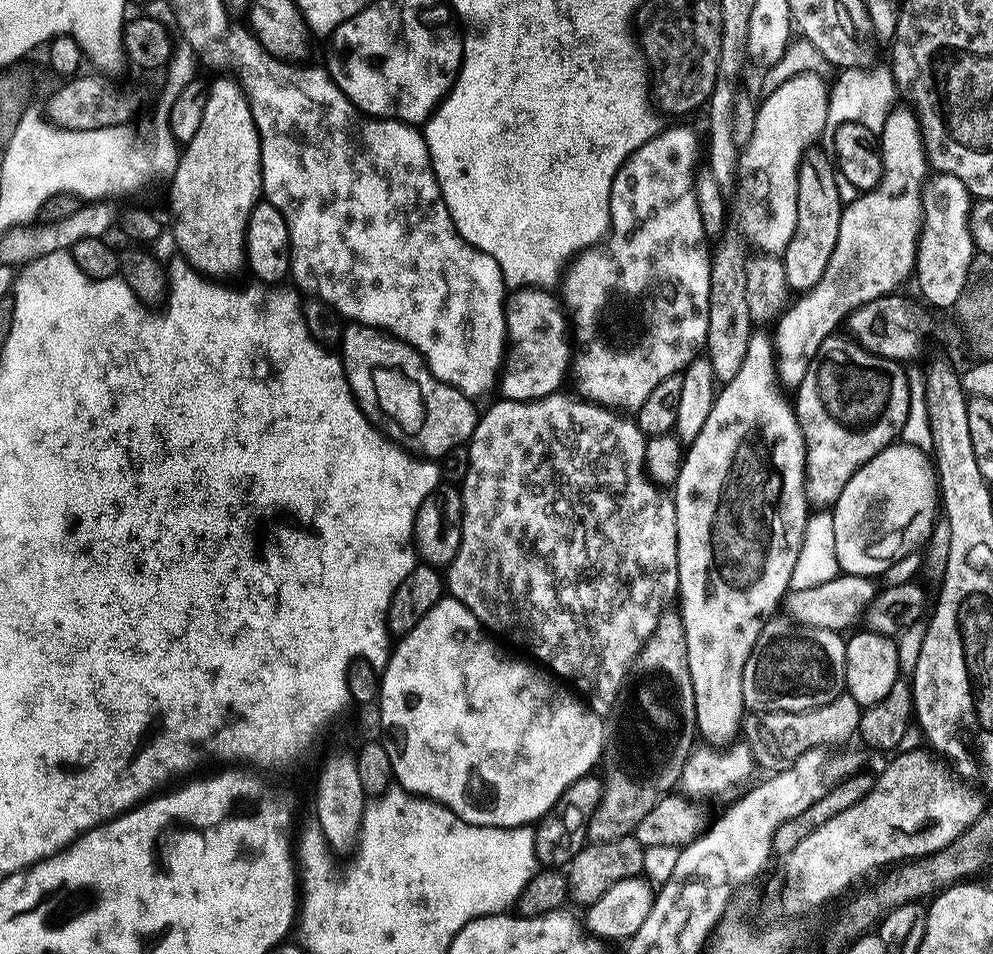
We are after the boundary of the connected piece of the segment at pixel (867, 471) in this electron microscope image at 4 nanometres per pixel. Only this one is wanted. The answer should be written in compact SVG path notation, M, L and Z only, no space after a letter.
M901 442L883 448L870 462L866 462L846 482L842 494L836 499L831 514L834 520L834 550L837 552L839 571L849 576L871 576L887 573L895 560L913 551L923 539L929 537L937 523L938 484L924 460L912 448Z

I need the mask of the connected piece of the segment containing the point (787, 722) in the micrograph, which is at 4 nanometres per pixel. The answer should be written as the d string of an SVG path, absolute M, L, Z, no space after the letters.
M841 694L835 696L829 704L823 704L817 708L811 708L805 712L748 712L742 720L742 732L744 728L743 743L750 746L752 757L757 765L765 768L765 773L775 774L786 770L802 754L806 754L815 748L827 749L827 744L844 744L851 736L855 737L860 731L860 713L862 705L853 696Z

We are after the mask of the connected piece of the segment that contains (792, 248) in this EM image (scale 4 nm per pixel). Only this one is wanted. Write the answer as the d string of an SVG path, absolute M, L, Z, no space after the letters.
M805 163L798 180L798 226L794 226L794 238L790 238L782 253L786 282L793 293L808 293L826 274L826 264L830 262L830 254L834 254L838 242L841 211L842 203L838 200L834 182L824 173L823 166Z

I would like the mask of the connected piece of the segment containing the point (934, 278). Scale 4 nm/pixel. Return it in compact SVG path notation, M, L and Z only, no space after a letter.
M937 175L935 179L936 181L933 184L931 181L924 185L924 218L918 233L918 243L916 245L914 280L920 283L921 294L934 307L951 309L966 286L966 274L970 270L970 262L974 255L972 232L968 229L970 193L966 186L962 186L962 182L958 182L958 178Z

